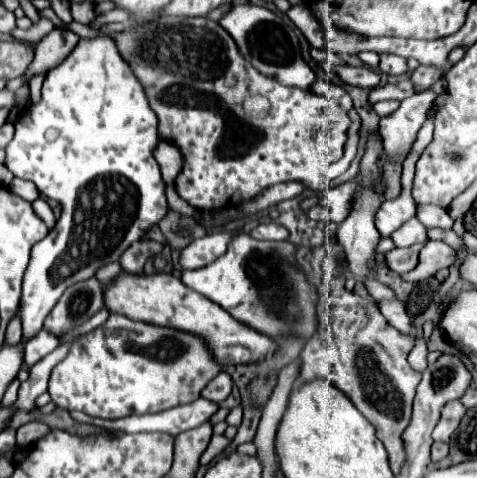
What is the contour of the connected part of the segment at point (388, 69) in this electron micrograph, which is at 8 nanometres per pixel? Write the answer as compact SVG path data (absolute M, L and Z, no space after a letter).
M380 54L380 64L378 64L378 68L382 70L382 72L386 72L386 74L394 74L394 76L398 76L398 74L404 74L408 68L406 68L406 58L400 58L400 56L396 56L396 54Z

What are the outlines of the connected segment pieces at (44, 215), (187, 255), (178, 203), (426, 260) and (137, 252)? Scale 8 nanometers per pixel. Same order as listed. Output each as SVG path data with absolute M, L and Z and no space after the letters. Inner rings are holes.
M36 198L36 200L32 202L32 208L34 208L34 212L36 212L44 222L48 222L50 228L56 224L56 218L54 218L54 214L52 214L52 208L48 206L48 202L46 202L44 198Z
M220 230L220 232L212 232L192 240L180 254L182 268L198 270L212 264L216 258L220 258L228 250L228 244L232 238L234 238L232 232Z
M166 186L166 196L168 196L168 206L172 210L176 210L180 214L188 214L188 216L196 212L192 206L188 206L188 204L184 204L184 200L180 200L180 196L178 196L178 192L176 192L174 186Z
M428 240L422 250L420 250L420 264L406 274L400 274L400 278L404 282L422 282L432 278L438 270L442 268L450 268L454 264L456 256L454 250L446 244L446 242L438 242L438 240Z
M140 240L124 252L124 258L120 258L120 266L126 274L142 274L144 264L150 256L156 256L164 248L164 245L153 240Z

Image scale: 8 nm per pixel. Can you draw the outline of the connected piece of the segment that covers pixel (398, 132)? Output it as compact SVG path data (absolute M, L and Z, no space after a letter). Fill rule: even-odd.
M442 76L436 86L428 92L428 94L414 94L411 97L405 98L400 102L400 108L392 114L392 116L386 116L386 118L380 118L380 136L382 136L382 142L384 142L384 152L390 158L390 164L386 166L386 198L390 198L390 192L398 192L400 190L400 160L404 158L404 154L408 152L408 148L412 146L412 142L416 140L416 134L420 130L420 126L424 124L426 120L426 114L428 114L428 108L432 108L434 100L446 92L446 76Z

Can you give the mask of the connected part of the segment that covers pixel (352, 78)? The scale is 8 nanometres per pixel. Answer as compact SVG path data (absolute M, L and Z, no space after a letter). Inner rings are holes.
M326 66L326 68L328 70L334 70L342 78L342 82L346 82L346 84L354 87L372 89L378 86L381 81L381 76L378 71L364 66L339 66L334 68L332 66Z

